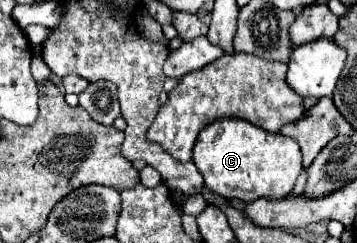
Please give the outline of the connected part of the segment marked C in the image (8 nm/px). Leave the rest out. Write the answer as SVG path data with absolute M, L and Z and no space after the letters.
M232 117L218 119L200 133L192 161L212 193L236 197L246 203L258 197L282 199L294 189L294 183L302 173L302 153L292 137L266 133L248 121Z

